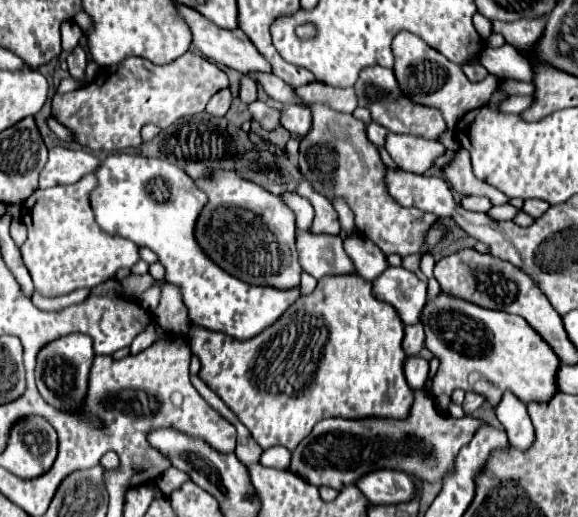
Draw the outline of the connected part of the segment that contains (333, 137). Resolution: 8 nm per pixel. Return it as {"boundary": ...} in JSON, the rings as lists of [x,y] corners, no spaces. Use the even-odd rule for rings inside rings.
{"boundary":[[[320,103],[310,105],[310,109],[312,109],[312,119],[314,119],[312,131],[300,141],[300,171],[302,171],[304,179],[310,181],[310,185],[314,187],[316,193],[328,197],[330,201],[332,201],[332,197],[344,197],[348,207],[354,213],[356,229],[364,237],[374,241],[386,255],[396,253],[400,257],[408,257],[408,255],[418,253],[420,245],[424,243],[424,233],[436,221],[436,215],[424,213],[414,207],[402,207],[396,199],[390,197],[390,193],[386,191],[386,185],[384,185],[384,163],[380,159],[376,145],[368,141],[366,125],[362,121],[358,121],[354,115],[332,111],[330,107],[320,105]]]}

